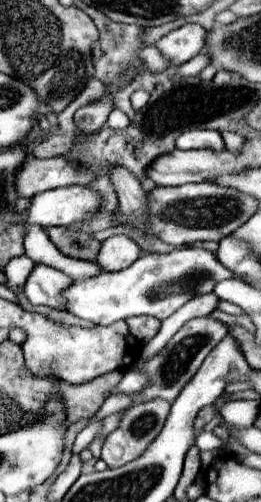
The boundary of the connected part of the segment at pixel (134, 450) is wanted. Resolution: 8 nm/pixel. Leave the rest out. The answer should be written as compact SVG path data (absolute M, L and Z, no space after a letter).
M162 398L136 402L130 408L126 408L126 414L122 416L122 422L118 424L118 428L112 434L108 434L108 438L102 446L102 460L110 468L116 468L116 466L124 466L124 464L132 462L132 458L138 458L148 448L152 438L156 438L160 434L160 430L166 422L168 410L170 410L170 404L168 404L168 400L162 400Z

